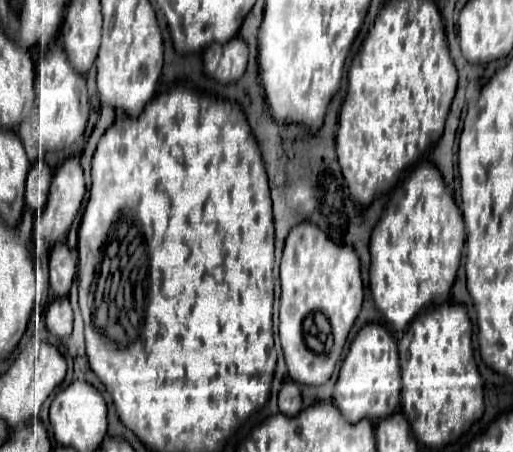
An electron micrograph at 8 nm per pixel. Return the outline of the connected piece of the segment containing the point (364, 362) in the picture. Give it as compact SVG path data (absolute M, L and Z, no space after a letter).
M367 324L355 336L347 358L341 364L341 370L333 392L333 402L337 404L343 418L351 424L367 418L379 422L391 416L401 400L401 382L399 382L399 354L397 342L391 332L381 324Z

